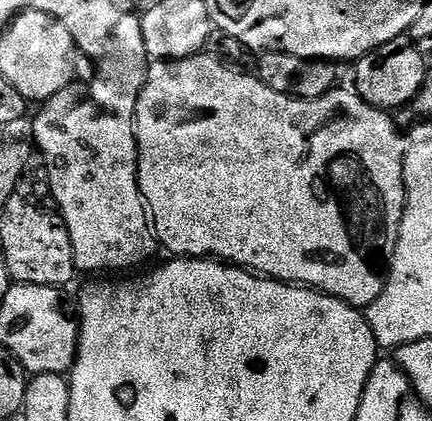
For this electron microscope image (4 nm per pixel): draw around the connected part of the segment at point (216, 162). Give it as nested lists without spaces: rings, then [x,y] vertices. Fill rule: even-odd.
[[[207,52],[194,54],[191,58],[176,58],[174,60],[155,60],[147,67],[147,79],[141,88],[141,96],[137,100],[137,112],[135,113],[135,139],[139,145],[139,191],[149,215],[149,221],[153,227],[153,233],[158,245],[168,250],[168,255],[181,258],[209,258],[222,260],[232,266],[238,266],[244,270],[252,271],[265,278],[273,278],[276,282],[290,282],[296,286],[306,286],[312,290],[319,290],[322,294],[333,296],[337,300],[347,302],[356,308],[366,308],[381,296],[381,292],[387,283],[387,272],[392,256],[395,255],[395,242],[399,238],[399,229],[403,219],[403,209],[407,207],[407,193],[405,192],[405,180],[403,179],[403,157],[407,151],[407,139],[404,131],[399,131],[399,126],[394,122],[392,115],[385,110],[378,110],[375,106],[359,97],[350,89],[336,88],[320,98],[290,98],[287,94],[273,92],[273,88],[261,84],[261,80],[254,73],[242,74],[215,58],[210,58]]]

